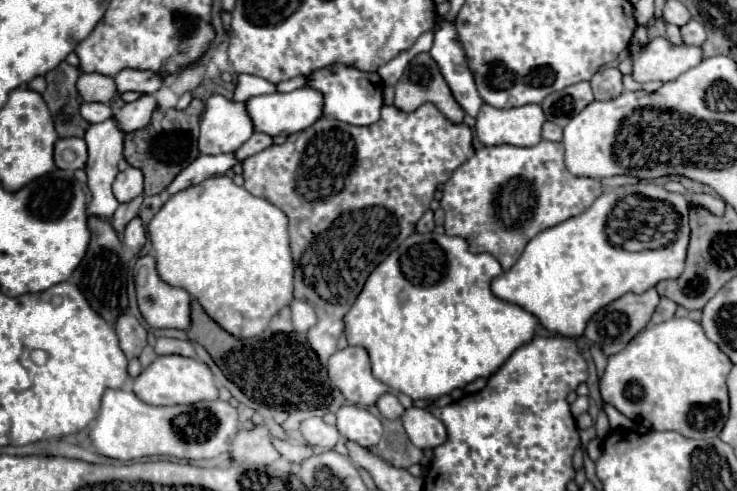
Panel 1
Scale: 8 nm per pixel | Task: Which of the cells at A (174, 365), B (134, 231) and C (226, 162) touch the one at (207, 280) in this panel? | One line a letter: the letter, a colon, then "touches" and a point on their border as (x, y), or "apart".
A: apart
B: touches (146, 233)
C: touches (195, 184)

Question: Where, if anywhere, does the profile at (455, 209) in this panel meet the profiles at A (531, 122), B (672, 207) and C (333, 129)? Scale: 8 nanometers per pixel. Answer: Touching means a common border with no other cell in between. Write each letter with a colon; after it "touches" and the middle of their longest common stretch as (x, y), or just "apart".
A: touches (510, 144)
B: touches (551, 227)
C: touches (460, 165)

